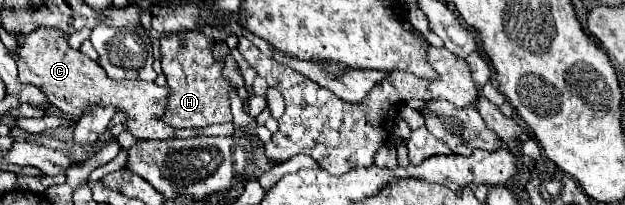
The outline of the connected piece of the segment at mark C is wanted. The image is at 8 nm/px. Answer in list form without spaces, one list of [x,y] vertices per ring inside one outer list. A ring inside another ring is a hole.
[[[37,27],[37,31],[25,33],[17,37],[19,49],[17,53],[17,67],[21,83],[33,83],[39,87],[49,101],[67,115],[75,115],[79,119],[89,103],[101,105],[115,105],[119,111],[127,113],[127,131],[135,137],[143,139],[169,139],[173,135],[173,127],[159,121],[159,115],[165,107],[167,87],[159,87],[149,81],[115,81],[107,77],[105,69],[85,57],[81,51],[73,49],[67,41],[67,35],[61,35],[55,27]]]

